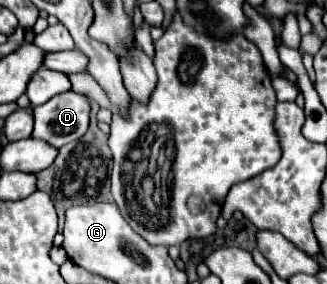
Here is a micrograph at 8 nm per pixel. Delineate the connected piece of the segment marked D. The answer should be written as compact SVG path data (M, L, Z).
M74 90L62 92L50 102L34 108L32 138L46 140L60 148L68 142L80 140L90 124L90 100Z

